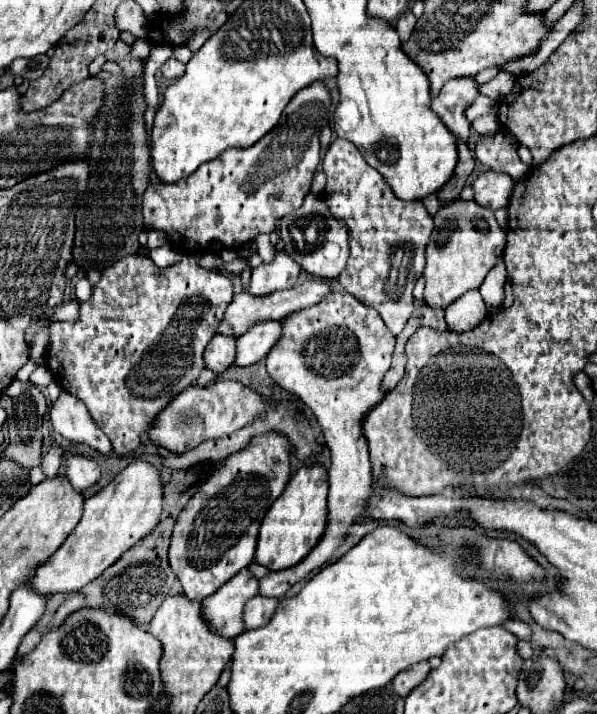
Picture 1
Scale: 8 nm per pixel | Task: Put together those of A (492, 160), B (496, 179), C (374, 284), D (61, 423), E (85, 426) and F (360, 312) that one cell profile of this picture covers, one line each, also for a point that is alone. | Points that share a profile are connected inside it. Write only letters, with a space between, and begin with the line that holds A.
A
B
C
D E
F

